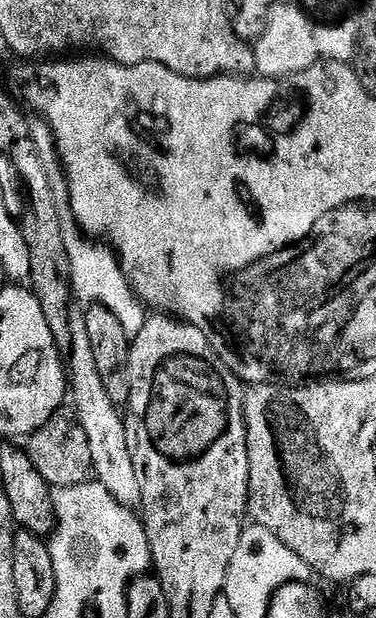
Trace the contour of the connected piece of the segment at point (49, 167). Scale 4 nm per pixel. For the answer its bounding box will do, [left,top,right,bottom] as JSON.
[31,118,149,335]

